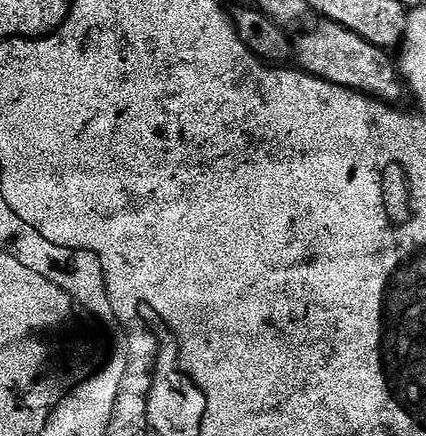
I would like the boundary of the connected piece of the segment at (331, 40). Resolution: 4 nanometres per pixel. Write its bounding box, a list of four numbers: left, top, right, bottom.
[294,20,406,105]

